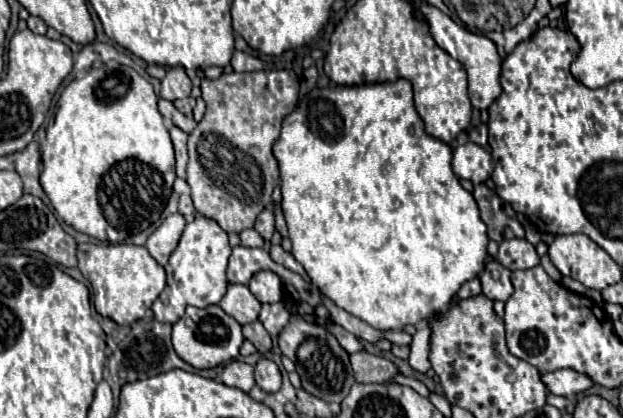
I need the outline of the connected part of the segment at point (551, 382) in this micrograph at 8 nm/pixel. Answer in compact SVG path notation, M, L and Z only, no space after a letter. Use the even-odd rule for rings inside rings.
M562 368L556 372L542 374L542 380L552 394L558 394L564 398L574 398L594 386L594 382L586 374L580 374L572 368Z

